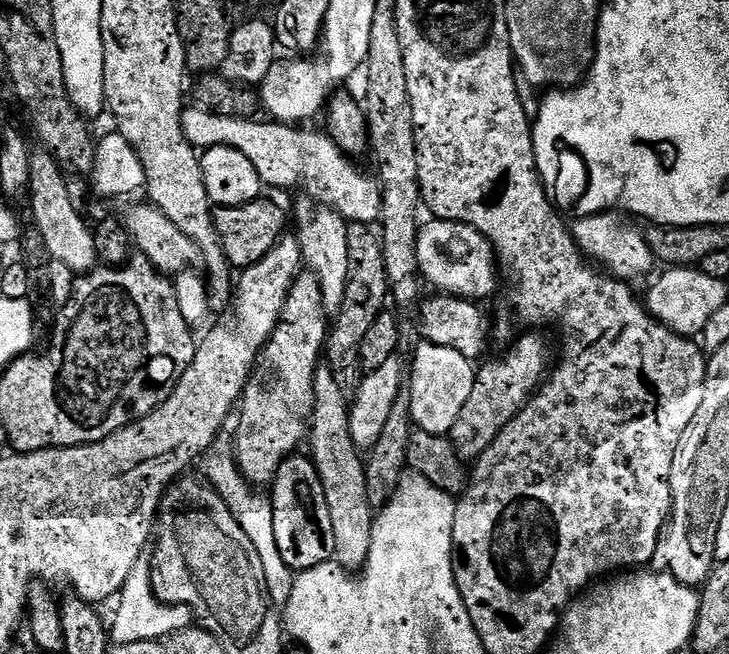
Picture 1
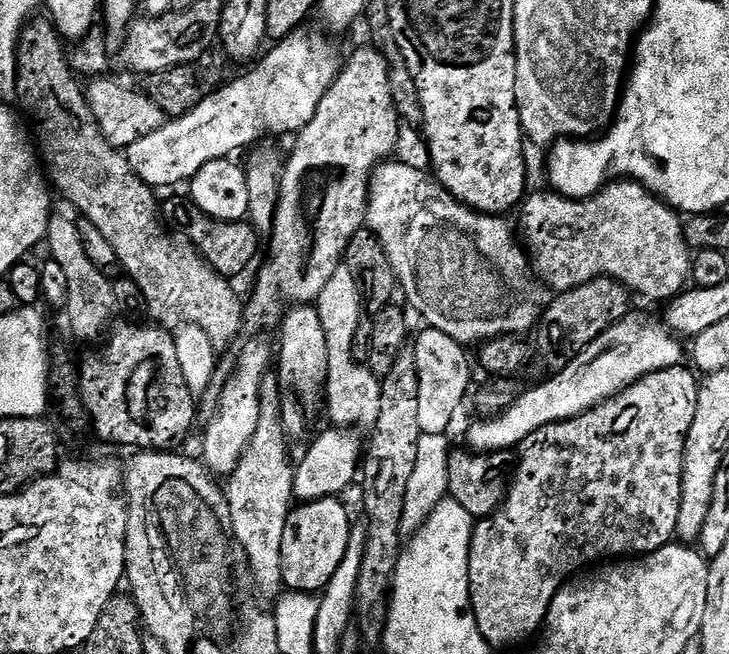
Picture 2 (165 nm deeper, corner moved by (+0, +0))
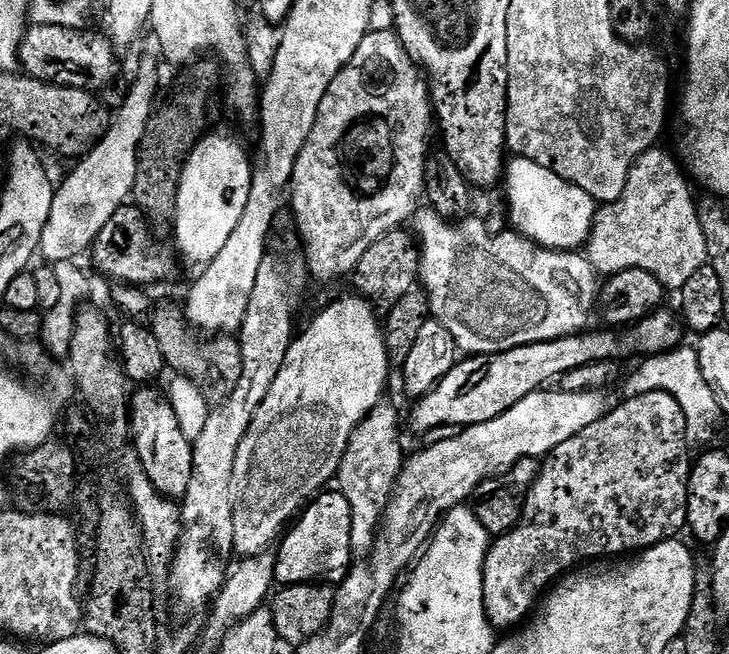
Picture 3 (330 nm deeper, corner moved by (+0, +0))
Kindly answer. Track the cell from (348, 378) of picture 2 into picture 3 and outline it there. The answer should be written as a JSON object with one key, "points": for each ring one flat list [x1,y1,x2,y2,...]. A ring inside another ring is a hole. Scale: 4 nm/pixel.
{"points":[[382,402,354,430,346,454,336,471,338,491,350,502,350,546,353,557,367,557,376,545,382,528,384,511,392,497,396,480,404,468,406,451,400,445,400,416,389,402]]}

